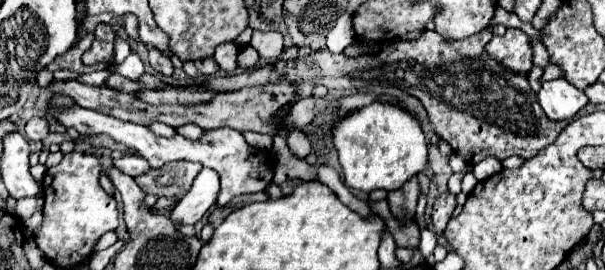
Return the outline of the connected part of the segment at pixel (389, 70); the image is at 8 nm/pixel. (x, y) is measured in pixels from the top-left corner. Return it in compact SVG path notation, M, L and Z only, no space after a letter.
M424 30L422 36L416 40L392 40L378 54L364 54L358 58L348 58L346 54L332 54L328 50L318 50L304 58L296 58L296 60L288 60L288 62L286 60L274 62L270 66L268 82L278 82L282 78L290 78L290 82L294 82L294 88L298 90L298 98L310 96L314 86L318 86L318 84L326 84L326 88L332 88L332 90L350 90L350 88L358 90L358 88L368 88L368 86L396 86L422 102L436 136L446 140L452 146L452 150L464 158L466 164L470 164L470 166L478 164L486 156L498 156L502 160L508 156L522 156L528 160L528 158L536 156L544 146L550 146L570 120L552 122L550 118L546 118L544 110L538 104L536 92L532 92L528 86L526 74L506 70L500 62L492 60L484 52L484 44L490 38L492 38L492 32L482 30L470 38L446 44L436 30Z

